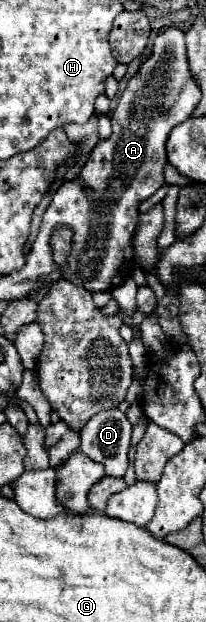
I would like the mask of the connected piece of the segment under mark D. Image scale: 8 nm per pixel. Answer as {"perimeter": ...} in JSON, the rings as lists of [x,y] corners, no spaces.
{"perimeter":[[[119,408],[105,410],[91,418],[81,434],[81,450],[93,462],[103,464],[107,476],[123,478],[129,466],[129,446],[131,422]]]}

